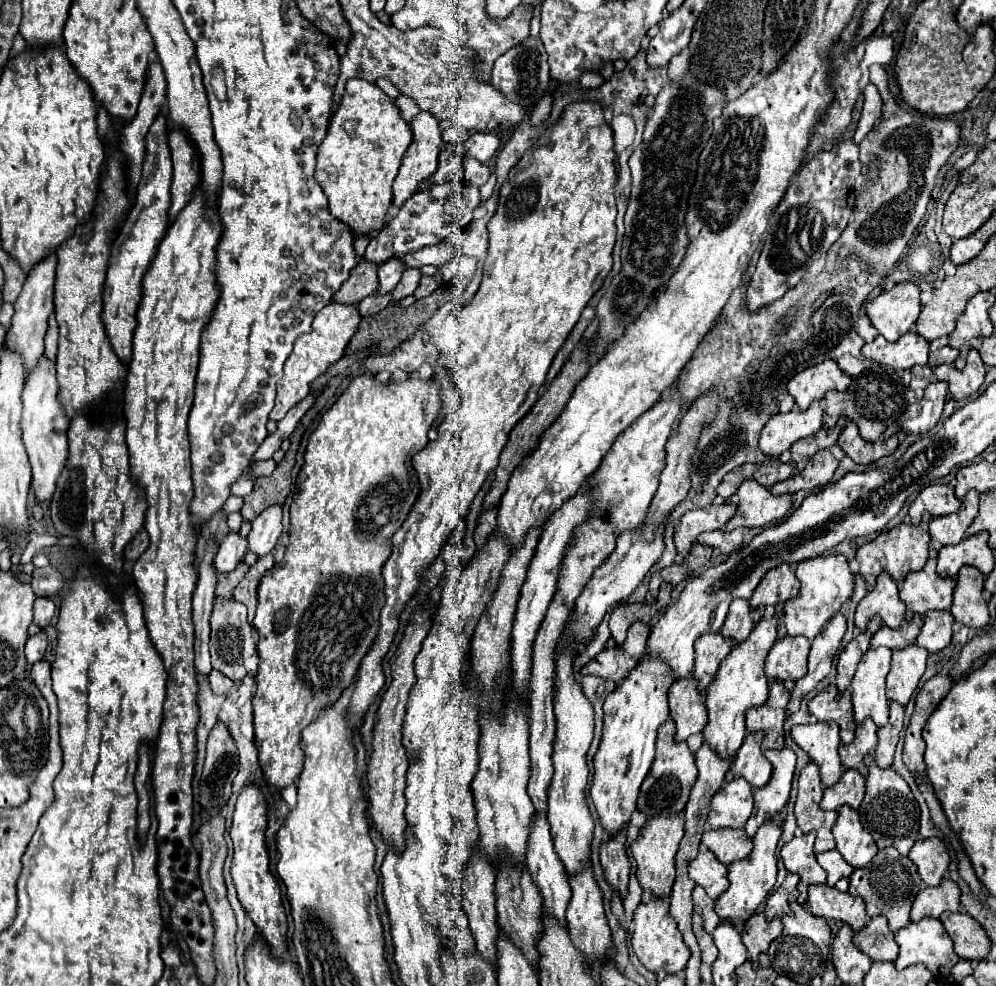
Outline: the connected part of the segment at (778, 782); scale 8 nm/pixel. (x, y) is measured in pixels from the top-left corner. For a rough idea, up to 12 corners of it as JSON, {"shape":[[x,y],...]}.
{"shape":[[767,750],[769,784],[753,794],[755,810],[745,832],[781,812],[791,790],[795,752]]}

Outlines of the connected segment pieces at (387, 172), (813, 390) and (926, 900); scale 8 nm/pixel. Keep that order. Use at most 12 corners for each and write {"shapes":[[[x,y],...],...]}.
{"shapes":[[[347,82],[315,178],[355,236],[385,226],[413,132]],[[833,360],[787,382],[801,410],[829,390],[847,390],[851,378]],[[945,878],[921,890],[911,920],[959,910],[959,886]]]}

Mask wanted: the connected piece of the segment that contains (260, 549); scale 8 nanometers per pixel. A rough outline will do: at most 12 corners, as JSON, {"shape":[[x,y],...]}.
{"shape":[[281,506],[253,522],[249,550],[261,558],[281,536]]}

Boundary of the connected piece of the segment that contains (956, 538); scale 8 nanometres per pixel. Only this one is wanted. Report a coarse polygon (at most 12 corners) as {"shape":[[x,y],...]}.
{"shape":[[969,490],[959,512],[929,522],[931,540],[959,544],[977,516],[979,492]]}

